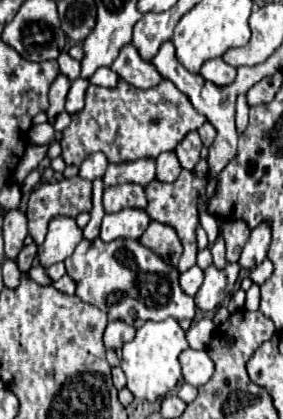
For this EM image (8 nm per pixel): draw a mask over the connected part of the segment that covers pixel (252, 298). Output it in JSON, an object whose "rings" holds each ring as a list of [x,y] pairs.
{"rings":[[[252,285],[246,291],[246,305],[244,307],[250,311],[258,311],[258,307],[260,307],[260,287],[258,285]]]}

